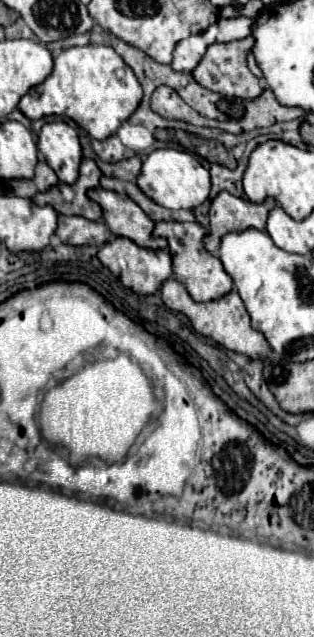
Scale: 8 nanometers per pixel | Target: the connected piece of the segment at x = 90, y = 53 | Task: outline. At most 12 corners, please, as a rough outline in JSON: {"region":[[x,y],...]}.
{"region":[[106,45],[64,49],[18,103],[106,139],[142,85]]}

